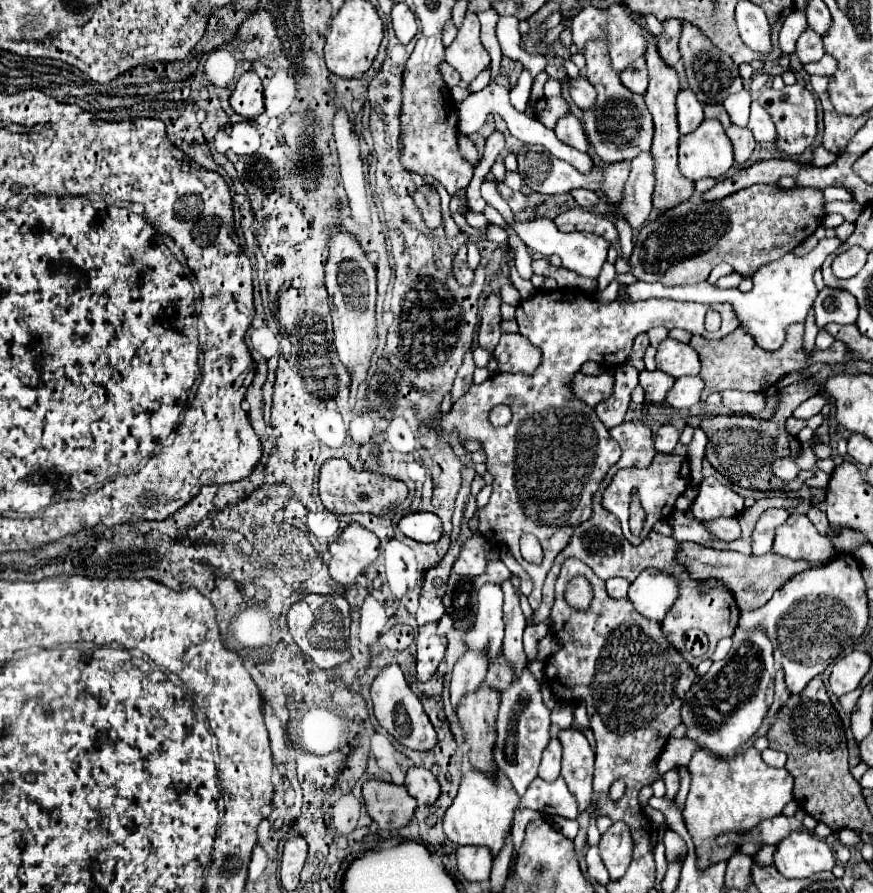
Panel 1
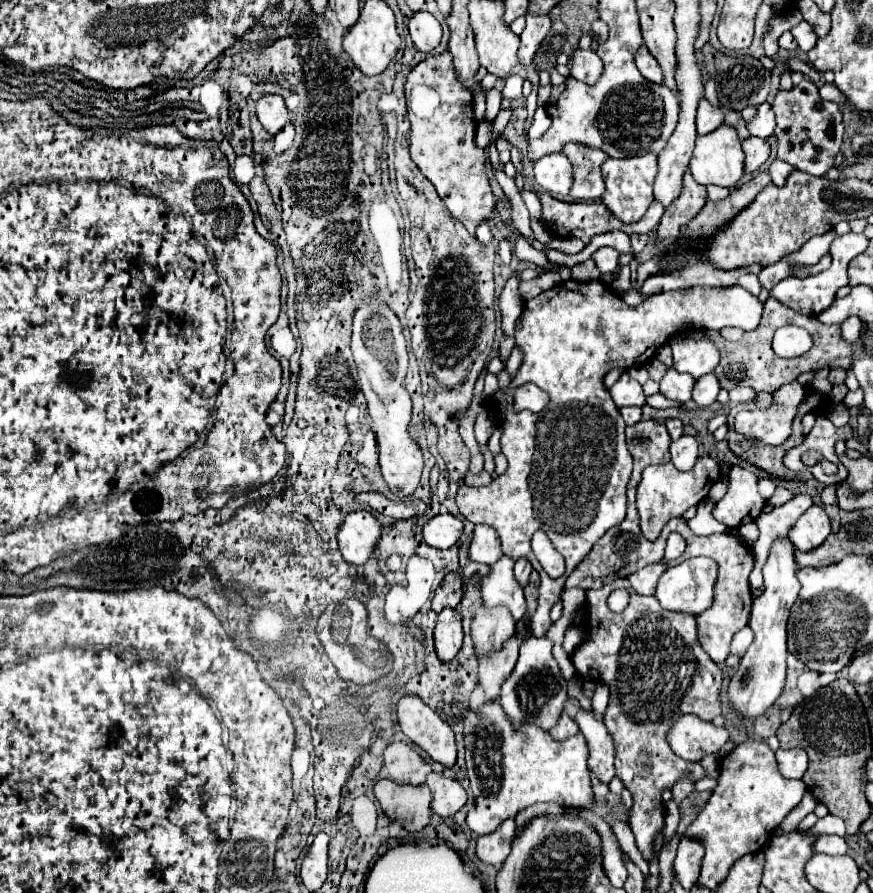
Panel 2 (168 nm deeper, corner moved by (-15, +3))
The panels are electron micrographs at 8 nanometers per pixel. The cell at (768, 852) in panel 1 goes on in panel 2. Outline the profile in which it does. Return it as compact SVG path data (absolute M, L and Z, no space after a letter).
M828 814L826 818L818 820L818 822L816 822L807 832L813 834L836 834L836 836L844 836L844 820Z

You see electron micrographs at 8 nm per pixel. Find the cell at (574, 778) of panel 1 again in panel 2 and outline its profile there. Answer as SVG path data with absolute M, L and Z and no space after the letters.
M580 708L574 720L580 726L580 732L584 734L588 750L590 750L590 756L588 756L590 770L602 782L608 784L614 776L614 742L612 742L610 732L592 710Z

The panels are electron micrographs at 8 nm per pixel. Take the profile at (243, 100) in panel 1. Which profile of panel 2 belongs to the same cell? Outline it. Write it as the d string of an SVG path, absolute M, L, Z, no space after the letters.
M282 96L260 98L256 104L256 110L258 110L258 120L268 134L278 134L292 120L292 114L284 106Z

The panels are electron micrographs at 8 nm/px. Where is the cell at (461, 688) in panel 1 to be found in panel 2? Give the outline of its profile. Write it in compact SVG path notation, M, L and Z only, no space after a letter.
M480 606L472 620L472 640L478 656L484 656L492 650L500 650L504 640L514 634L516 620L506 606L486 608Z

